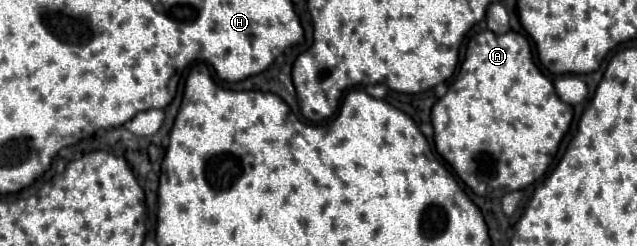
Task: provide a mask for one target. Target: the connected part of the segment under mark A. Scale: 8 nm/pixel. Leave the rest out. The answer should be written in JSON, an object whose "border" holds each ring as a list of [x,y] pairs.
{"border":[[[482,31],[470,37],[458,77],[450,85],[448,93],[432,107],[434,143],[438,155],[476,195],[490,199],[504,197],[506,193],[520,191],[538,181],[554,161],[570,121],[572,105],[564,103],[556,95],[552,81],[546,79],[534,65],[528,39],[514,31],[504,35]]]}

